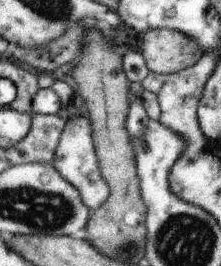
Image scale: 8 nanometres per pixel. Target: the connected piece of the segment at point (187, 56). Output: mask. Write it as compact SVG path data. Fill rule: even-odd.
M163 28L144 33L141 53L149 72L172 74L199 62L204 48L184 32Z

